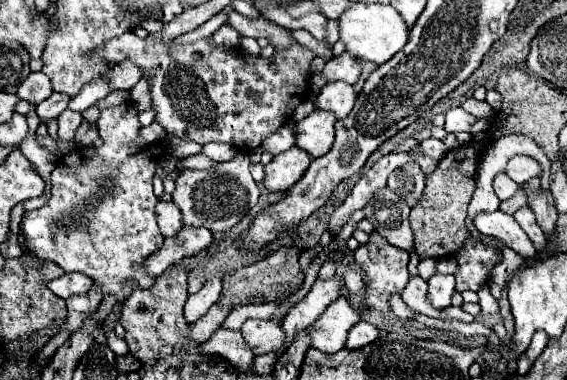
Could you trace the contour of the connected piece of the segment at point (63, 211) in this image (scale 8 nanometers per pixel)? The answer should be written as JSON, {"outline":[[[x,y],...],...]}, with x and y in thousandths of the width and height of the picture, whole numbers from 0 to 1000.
{"outline":[[[220,268],[220,274],[210,274],[210,279],[203,279],[203,284],[182,289],[182,295],[178,295],[178,311],[175,311],[175,321],[171,321],[171,332],[175,332],[175,358],[178,358],[182,379],[178,379],[175,389],[171,389],[171,384],[136,389],[136,395],[122,400],[122,405],[101,432],[101,442],[97,442],[93,458],[90,458],[90,526],[86,526],[76,547],[41,563],[41,574],[37,574],[37,611],[41,611],[41,621],[44,621],[44,647],[48,647],[48,658],[51,658],[55,668],[62,668],[62,674],[72,679],[72,684],[90,684],[90,689],[104,695],[115,716],[143,716],[143,721],[153,721],[157,732],[164,732],[168,747],[175,747],[175,753],[182,758],[182,774],[203,774],[206,789],[217,795],[220,774],[228,774],[228,753],[220,753],[224,737],[242,737],[249,758],[263,758],[266,742],[273,737],[270,726],[263,726],[263,721],[252,711],[249,689],[252,689],[270,658],[277,658],[277,653],[284,647],[284,632],[287,632],[287,621],[284,621],[284,611],[280,611],[280,595],[277,595],[277,579],[273,579],[273,532],[277,532],[280,521],[270,511],[266,468],[270,468],[277,421],[280,421],[280,411],[284,411],[291,395],[287,395],[284,379],[242,379],[242,358],[245,358],[249,326],[245,326],[245,316],[242,316],[242,289],[238,289],[235,268]]]}

